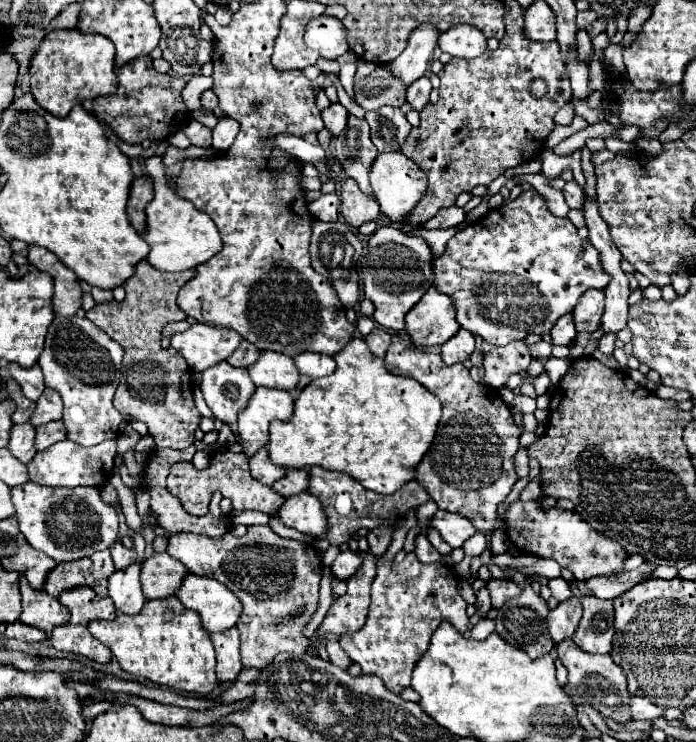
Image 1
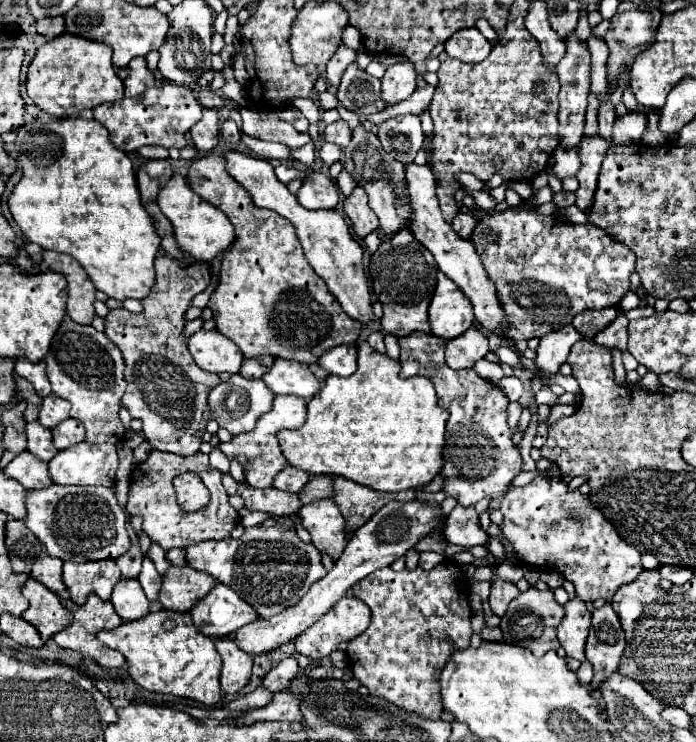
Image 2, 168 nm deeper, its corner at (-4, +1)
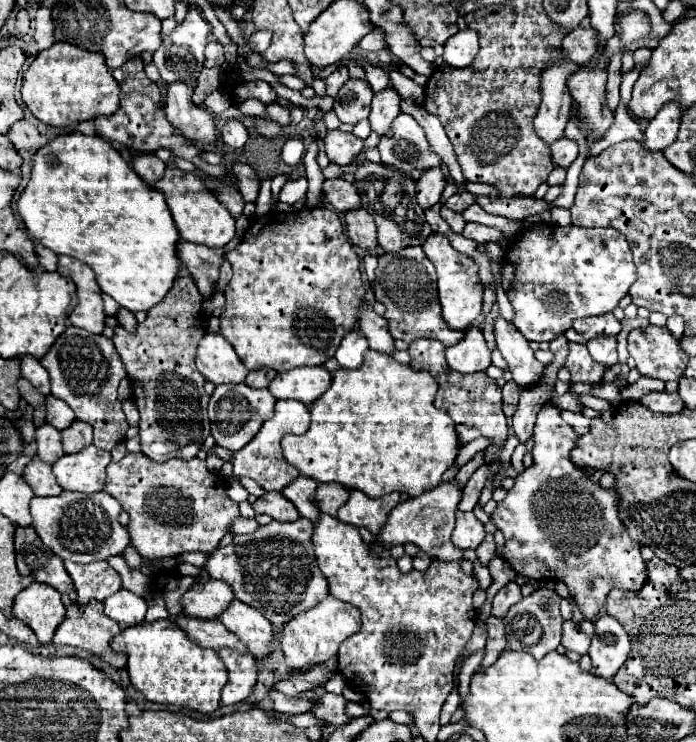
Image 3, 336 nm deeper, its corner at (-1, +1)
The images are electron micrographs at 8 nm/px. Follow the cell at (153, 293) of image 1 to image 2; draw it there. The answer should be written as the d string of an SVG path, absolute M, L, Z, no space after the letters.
M157 258L155 286L151 286L149 298L141 300L143 312L133 314L125 308L109 310L105 316L105 334L119 346L125 358L127 392L121 398L121 406L129 410L131 418L143 422L143 434L155 450L193 456L203 442L201 434L211 414L207 394L221 380L217 374L199 370L187 344L181 340L185 326L183 314L191 298L211 284L211 268L207 262L189 266L179 264L177 258Z

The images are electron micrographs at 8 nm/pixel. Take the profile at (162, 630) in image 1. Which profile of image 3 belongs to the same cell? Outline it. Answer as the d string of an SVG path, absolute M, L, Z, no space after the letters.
M156 620L152 624L138 624L126 628L122 634L122 640L126 644L128 654L128 674L134 688L138 688L146 700L158 702L158 704L174 704L190 710L198 710L202 714L212 714L220 706L220 690L228 680L228 670L224 662L220 660L216 650L204 650L196 646L194 642L188 642L188 636L176 626L174 620Z

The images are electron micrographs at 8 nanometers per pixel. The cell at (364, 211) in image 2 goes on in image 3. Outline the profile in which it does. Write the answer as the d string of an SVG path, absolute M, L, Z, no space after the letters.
M364 208L350 210L344 214L344 220L346 220L348 238L352 240L354 246L358 246L360 250L374 250L378 246L376 224L370 212L366 212Z

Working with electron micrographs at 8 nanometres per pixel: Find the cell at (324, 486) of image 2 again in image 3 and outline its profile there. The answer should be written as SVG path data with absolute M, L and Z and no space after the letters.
M320 484L318 492L316 492L316 500L320 506L320 512L336 516L338 508L348 500L348 490L344 486L336 486L336 484Z

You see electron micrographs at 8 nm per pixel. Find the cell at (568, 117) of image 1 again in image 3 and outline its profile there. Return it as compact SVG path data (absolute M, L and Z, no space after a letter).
M560 138L550 144L550 154L552 154L554 166L568 168L578 158L578 146L568 138Z

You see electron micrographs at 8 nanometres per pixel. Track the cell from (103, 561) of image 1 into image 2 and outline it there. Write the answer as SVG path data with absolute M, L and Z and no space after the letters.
M115 560L63 564L63 584L75 604L83 604L89 592L95 592L101 600L111 598L113 586L121 580L121 572Z

